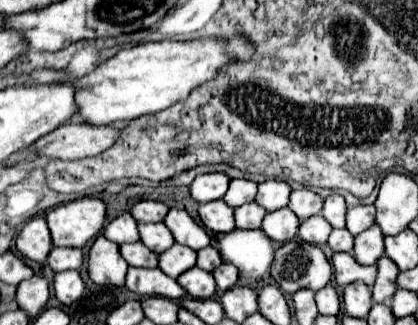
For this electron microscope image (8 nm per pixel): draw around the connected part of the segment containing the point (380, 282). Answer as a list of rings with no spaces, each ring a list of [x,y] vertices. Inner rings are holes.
[[[382,256],[376,262],[376,266],[378,266],[378,274],[372,286],[372,300],[384,304],[392,298],[392,292],[396,290],[396,276],[400,270],[396,270],[396,266],[392,266],[392,262],[386,256]]]

